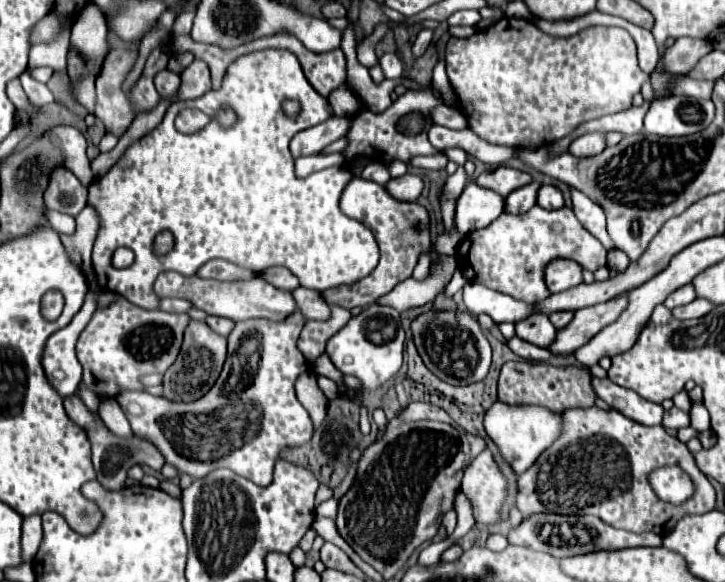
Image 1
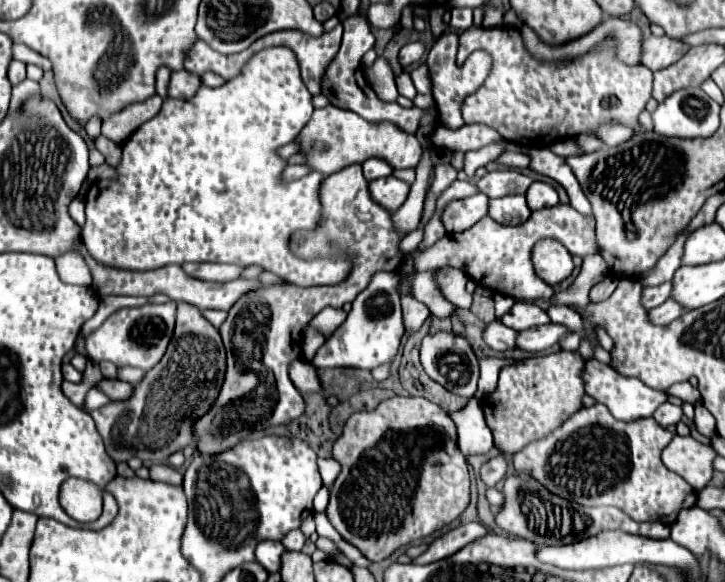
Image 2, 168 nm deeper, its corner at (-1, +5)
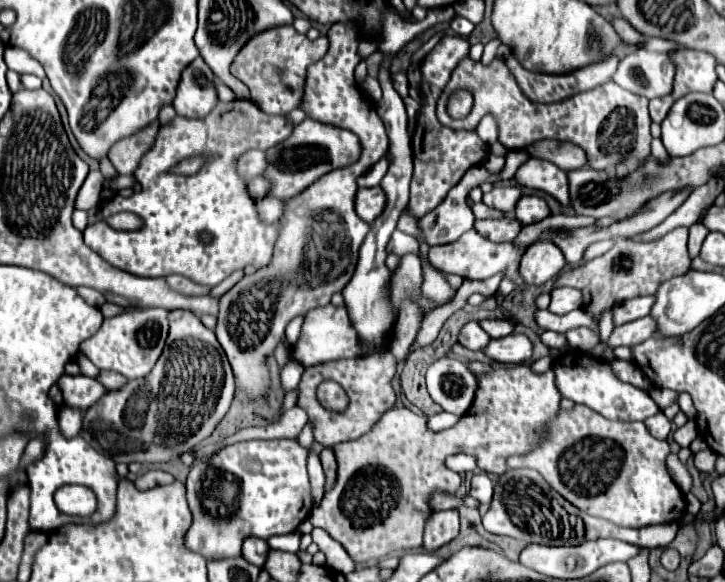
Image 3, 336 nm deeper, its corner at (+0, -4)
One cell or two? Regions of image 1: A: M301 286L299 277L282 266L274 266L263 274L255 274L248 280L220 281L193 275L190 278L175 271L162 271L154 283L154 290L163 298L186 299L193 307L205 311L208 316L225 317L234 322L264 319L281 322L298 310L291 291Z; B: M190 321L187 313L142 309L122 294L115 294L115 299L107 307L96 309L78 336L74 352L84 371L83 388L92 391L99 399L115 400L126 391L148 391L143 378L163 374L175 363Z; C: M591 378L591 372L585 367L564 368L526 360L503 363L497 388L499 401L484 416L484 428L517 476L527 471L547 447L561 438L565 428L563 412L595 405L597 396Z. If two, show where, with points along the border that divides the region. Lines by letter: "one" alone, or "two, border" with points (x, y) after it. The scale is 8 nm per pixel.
A: two, border (262, 275), (271, 284), (290, 291)
B: one
C: two, border (499, 400), (509, 403), (545, 405), (553, 410), (562, 412)

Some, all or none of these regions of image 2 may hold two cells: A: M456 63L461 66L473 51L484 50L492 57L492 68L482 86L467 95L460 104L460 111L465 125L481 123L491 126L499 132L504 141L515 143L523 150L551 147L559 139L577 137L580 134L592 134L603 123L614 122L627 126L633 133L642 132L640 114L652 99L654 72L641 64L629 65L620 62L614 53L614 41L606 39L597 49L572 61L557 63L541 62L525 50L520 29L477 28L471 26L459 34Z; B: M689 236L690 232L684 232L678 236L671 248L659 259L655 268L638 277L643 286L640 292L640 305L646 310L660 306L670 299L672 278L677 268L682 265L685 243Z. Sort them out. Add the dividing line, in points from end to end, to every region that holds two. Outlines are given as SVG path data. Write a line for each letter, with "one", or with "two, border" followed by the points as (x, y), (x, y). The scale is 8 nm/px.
A: one
B: two, border (671, 281), (663, 281), (655, 285), (645, 285), (643, 287)

